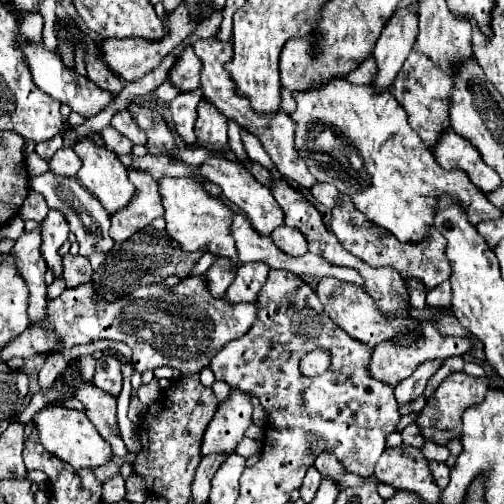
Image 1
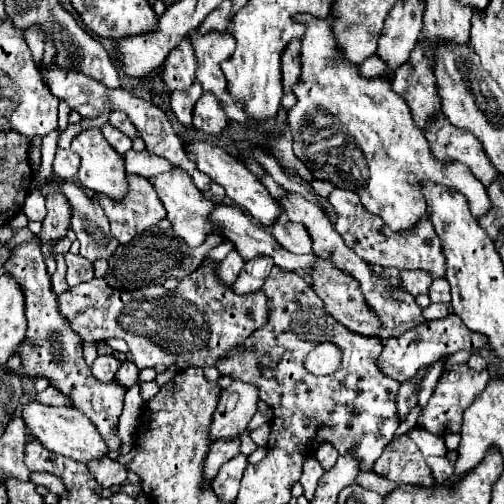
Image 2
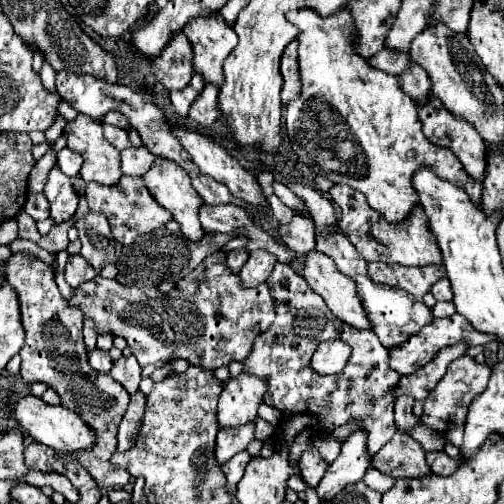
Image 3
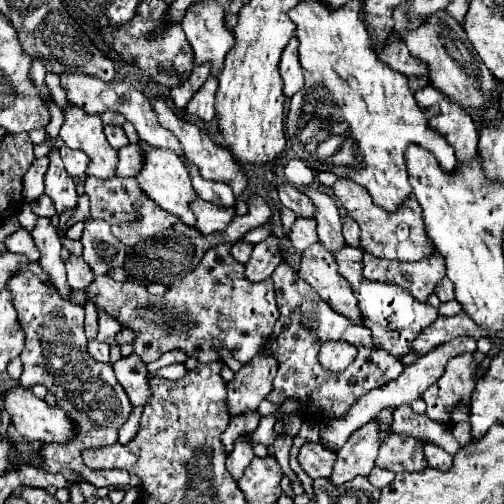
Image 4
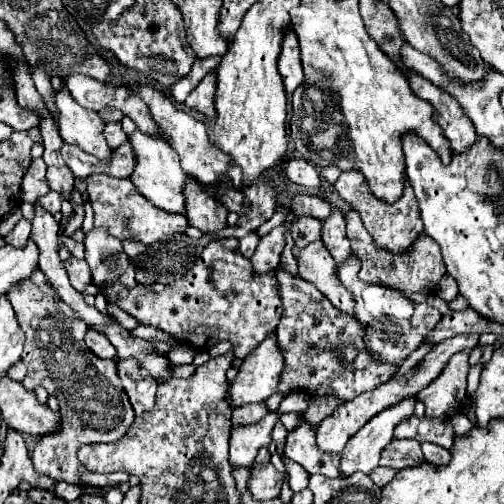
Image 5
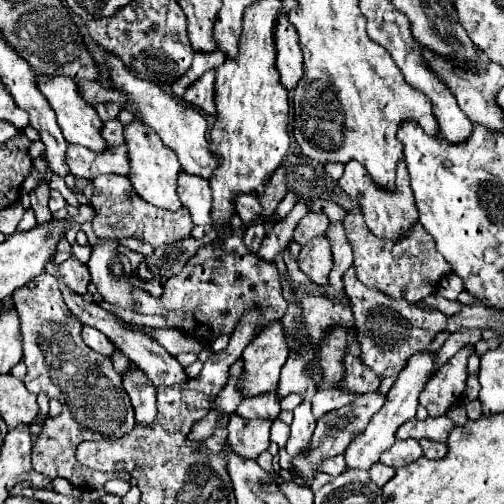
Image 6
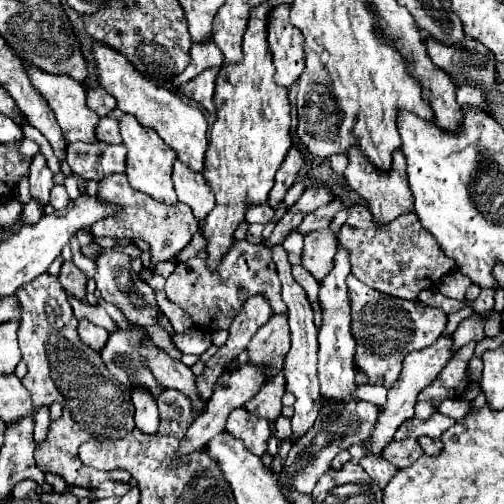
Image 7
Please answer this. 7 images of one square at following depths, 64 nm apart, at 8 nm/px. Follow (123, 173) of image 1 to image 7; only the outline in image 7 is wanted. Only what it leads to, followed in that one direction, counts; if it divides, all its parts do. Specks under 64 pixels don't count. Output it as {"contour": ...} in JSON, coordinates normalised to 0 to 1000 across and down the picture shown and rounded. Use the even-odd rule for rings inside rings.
{"contour":[[[56,131],[52,135],[56,143],[56,155],[63,163],[63,171],[91,194],[95,210],[103,214],[119,254],[123,254],[123,266],[127,266],[127,278],[131,282],[190,282],[190,270],[187,270],[187,254],[198,238],[198,230],[190,230],[190,222],[183,222],[175,210],[171,210],[171,179],[167,171],[155,163],[155,159],[143,159],[139,151],[127,151],[127,147],[99,147],[99,143],[79,143],[79,135],[63,135]]]}

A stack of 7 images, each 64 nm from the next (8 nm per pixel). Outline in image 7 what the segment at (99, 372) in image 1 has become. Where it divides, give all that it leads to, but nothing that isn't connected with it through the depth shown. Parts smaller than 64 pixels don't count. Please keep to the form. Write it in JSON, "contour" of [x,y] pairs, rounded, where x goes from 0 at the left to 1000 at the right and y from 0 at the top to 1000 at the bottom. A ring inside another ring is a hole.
{"contour":[[[159,635],[155,639],[155,667],[167,683],[175,683],[183,694],[198,694],[210,675],[214,675],[214,659],[206,659],[206,651],[183,643],[179,635]]]}

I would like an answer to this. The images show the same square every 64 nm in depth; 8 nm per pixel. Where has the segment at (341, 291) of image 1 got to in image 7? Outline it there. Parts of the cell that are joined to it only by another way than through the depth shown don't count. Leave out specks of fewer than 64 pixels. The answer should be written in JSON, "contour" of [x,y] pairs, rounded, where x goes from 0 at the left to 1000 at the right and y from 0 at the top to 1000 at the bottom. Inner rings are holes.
{"contour":[[[655,452],[635,460],[611,460],[611,468],[603,472],[599,528],[635,560],[659,536],[667,492],[671,476]]]}

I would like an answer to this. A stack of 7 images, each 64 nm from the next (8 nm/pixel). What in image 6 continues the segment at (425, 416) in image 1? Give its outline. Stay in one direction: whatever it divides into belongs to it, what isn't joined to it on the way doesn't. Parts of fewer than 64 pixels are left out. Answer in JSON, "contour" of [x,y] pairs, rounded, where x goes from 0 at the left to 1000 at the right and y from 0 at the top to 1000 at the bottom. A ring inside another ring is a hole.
{"contour":[[[940,687],[917,690],[917,698],[897,706],[889,730],[873,730],[865,738],[865,750],[857,750],[849,766],[837,774],[833,802],[849,813],[853,825],[881,825],[897,802],[909,802],[917,794],[929,750],[925,722],[937,698]]]}

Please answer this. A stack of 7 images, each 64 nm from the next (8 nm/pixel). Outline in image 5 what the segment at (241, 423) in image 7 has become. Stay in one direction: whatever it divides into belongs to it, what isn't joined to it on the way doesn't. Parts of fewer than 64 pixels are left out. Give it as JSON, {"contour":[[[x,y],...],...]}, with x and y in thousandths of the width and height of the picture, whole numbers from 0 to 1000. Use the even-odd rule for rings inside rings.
{"contour":[[[528,821],[508,841],[460,849],[456,861],[456,921],[460,925],[496,925],[516,889],[540,877],[536,857],[552,833],[552,821]]]}

